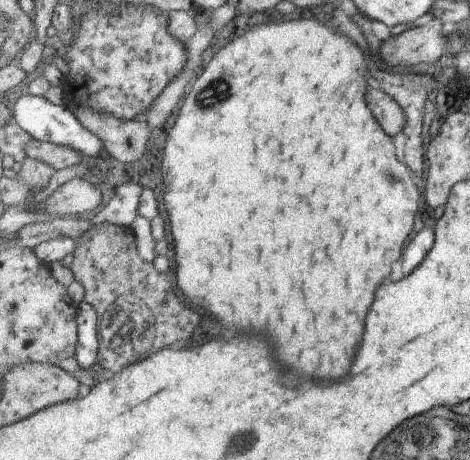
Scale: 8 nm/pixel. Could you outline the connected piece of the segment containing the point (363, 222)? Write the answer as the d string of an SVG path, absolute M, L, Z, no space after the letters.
M306 18L298 20L282 20L282 22L270 22L270 24L258 24L258 26L251 29L246 29L234 38L233 42L223 46L218 53L213 56L213 59L206 64L205 68L201 70L196 77L196 81L193 84L191 91L185 96L184 102L179 110L178 117L174 121L172 128L168 131L166 138L166 144L163 151L163 157L161 163L161 173L159 178L162 184L165 186L164 189L164 207L167 213L167 222L170 226L171 236L173 238L174 245L174 262L176 262L176 270L178 270L178 282L180 288L184 290L186 298L196 304L196 306L202 306L204 310L210 310L212 314L216 314L218 320L222 320L226 326L234 326L236 330L258 330L262 334L266 334L268 338L272 338L272 342L276 344L276 354L280 354L280 358L292 366L296 372L300 374L306 374L306 376L314 376L314 378L340 378L344 376L350 366L352 366L352 358L354 358L354 352L358 348L358 342L362 340L364 336L364 320L370 312L370 306L374 304L374 294L376 294L376 288L382 284L382 280L386 280L386 276L392 274L392 264L396 260L403 260L402 248L405 248L406 240L410 238L412 230L414 230L414 222L416 222L416 214L418 214L418 208L420 208L420 190L418 186L414 184L414 180L402 180L406 178L406 172L410 170L406 164L402 164L396 156L396 144L394 144L394 137L388 136L387 131L382 130L382 126L378 124L376 116L372 114L370 106L368 106L368 100L366 100L366 92L368 92L368 59L364 56L362 48L346 34L342 34L340 30L332 28L329 23L324 24L322 20L318 18Z

